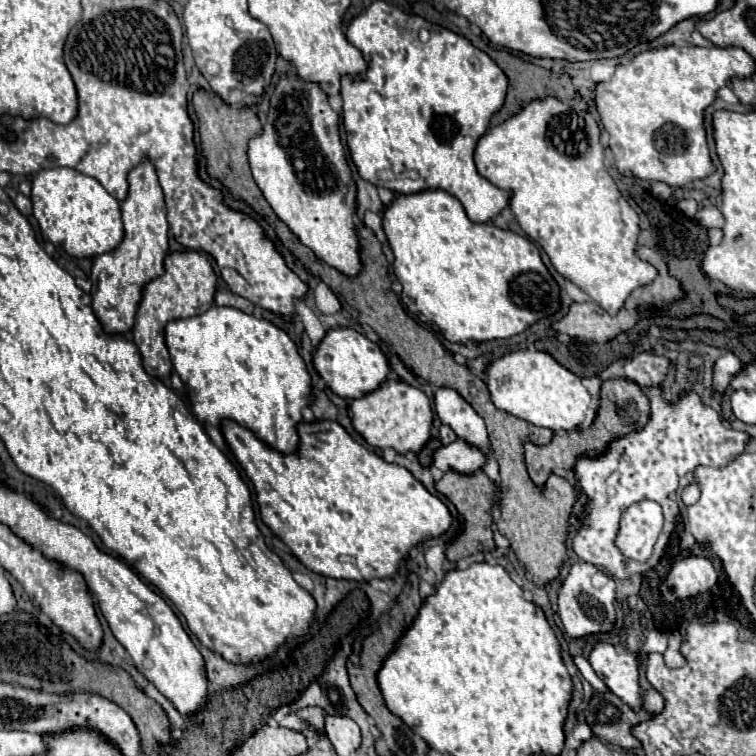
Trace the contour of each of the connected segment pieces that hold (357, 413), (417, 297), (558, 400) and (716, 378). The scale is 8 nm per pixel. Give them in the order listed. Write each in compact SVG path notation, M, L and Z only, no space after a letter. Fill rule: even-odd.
M384 380L376 390L364 394L362 398L352 400L350 418L356 432L374 448L392 446L396 452L418 452L430 438L432 410L426 394L406 382Z
M430 188L414 194L396 194L384 208L382 230L394 252L392 268L402 284L402 304L448 342L508 338L524 332L532 322L552 316L560 306L558 284L546 270L538 248L528 238L496 228L492 222L478 224L468 220L462 204L444 190Z
M512 350L492 360L486 368L486 386L500 410L554 432L580 426L590 406L590 394L580 378L560 366L548 352L540 350Z
M726 352L724 356L720 356L714 364L714 372L712 372L712 388L716 392L724 392L730 384L730 380L734 378L734 374L742 368L744 364L732 354L732 352Z

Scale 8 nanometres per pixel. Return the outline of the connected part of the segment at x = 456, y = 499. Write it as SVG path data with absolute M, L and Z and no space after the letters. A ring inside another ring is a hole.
M478 470L472 474L460 474L460 472L446 472L438 482L436 490L440 494L446 494L446 498L456 506L456 510L464 516L464 528L462 532L454 538L452 544L446 546L446 558L450 562L456 562L464 556L470 556L474 552L490 552L494 548L492 540L492 518L486 514L488 508L494 506L494 494L496 494L496 484L488 480L488 476Z

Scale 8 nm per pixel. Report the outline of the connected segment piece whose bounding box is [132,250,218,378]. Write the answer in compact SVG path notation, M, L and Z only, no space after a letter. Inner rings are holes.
M184 250L184 252L170 252L164 260L164 274L150 280L144 286L132 334L134 334L134 344L138 346L142 356L142 364L150 376L166 378L172 372L172 362L164 344L166 322L206 312L214 302L216 280L218 278L212 270L212 264L204 254L196 250Z

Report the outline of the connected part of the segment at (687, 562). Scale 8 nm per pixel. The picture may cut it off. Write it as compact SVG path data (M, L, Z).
M690 556L676 562L666 580L660 584L660 596L666 602L676 602L680 598L690 598L700 592L710 590L716 584L716 570L710 560L702 556Z

